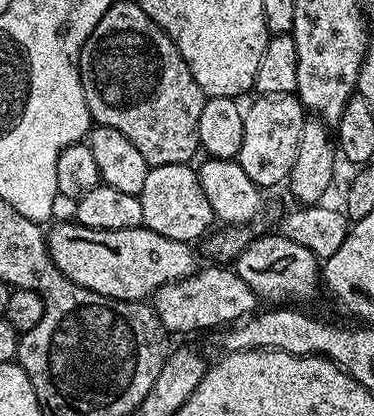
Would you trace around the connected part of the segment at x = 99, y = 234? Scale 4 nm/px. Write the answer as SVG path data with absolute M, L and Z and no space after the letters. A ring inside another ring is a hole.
M74 219L55 225L47 233L47 250L53 263L73 283L97 295L118 301L146 302L161 287L197 271L195 253L190 244L177 239L165 239L146 227L121 231L97 231Z

